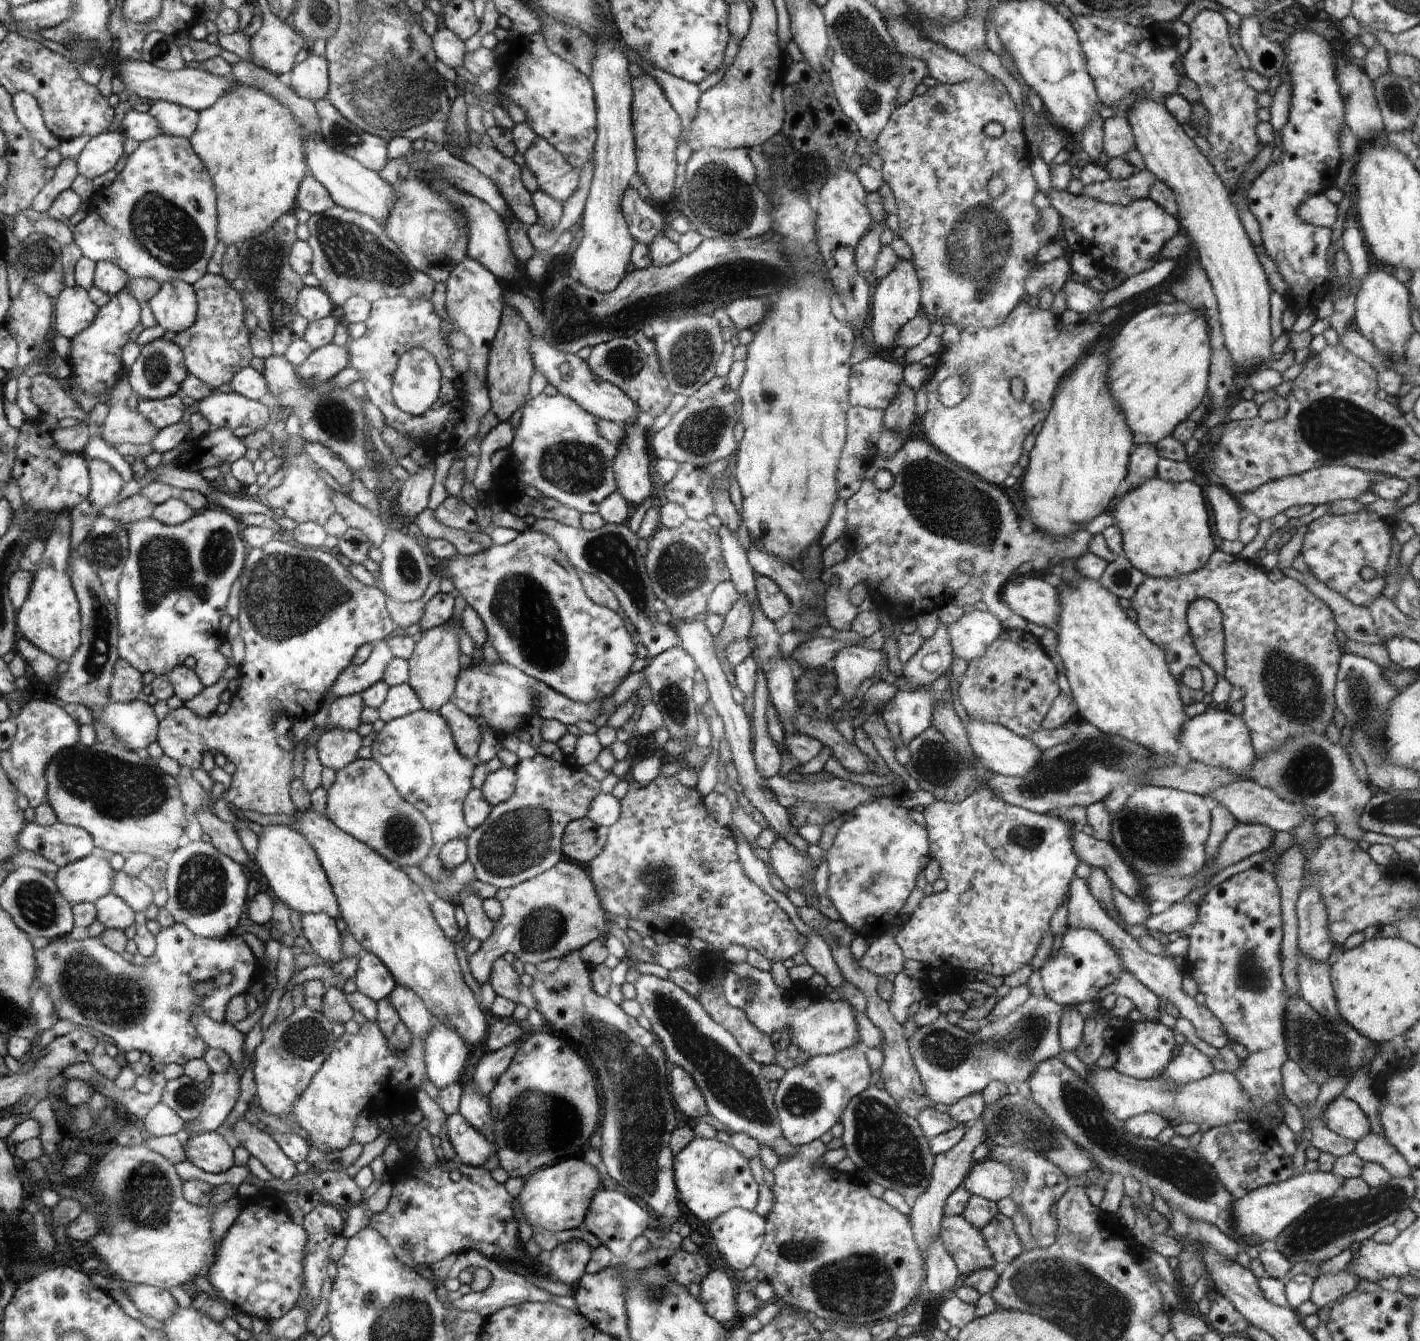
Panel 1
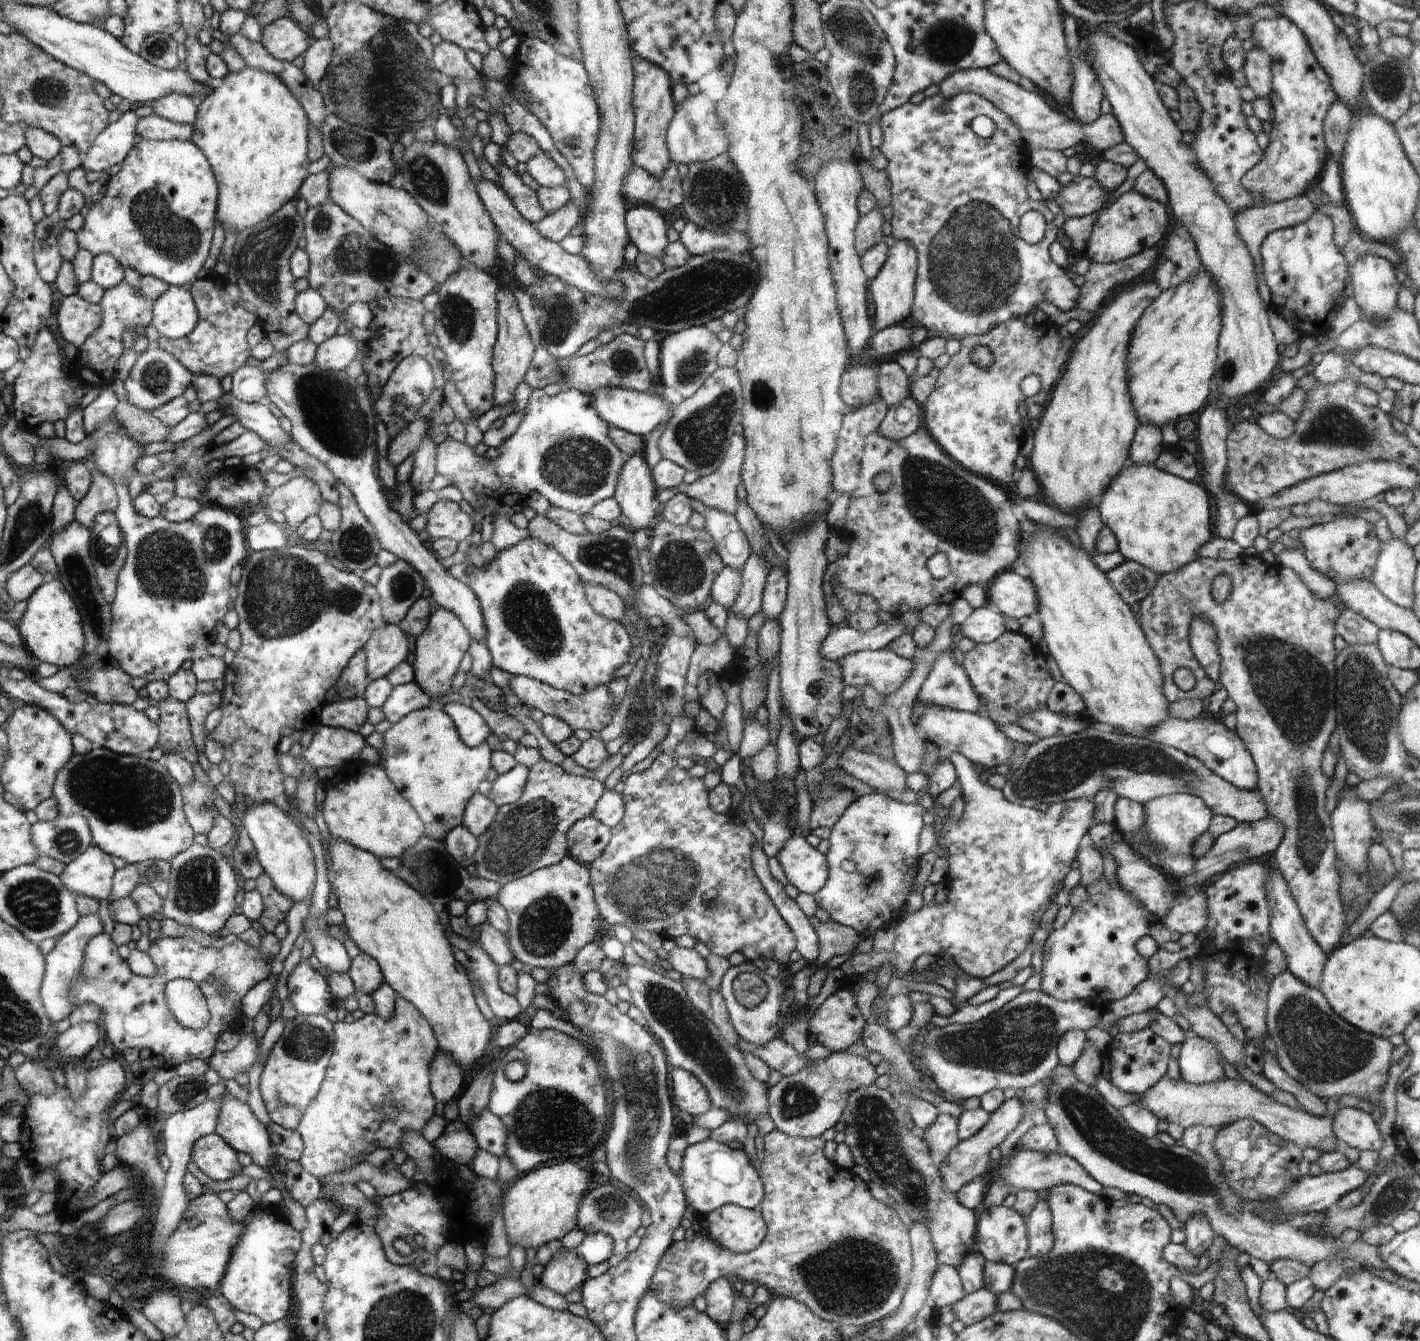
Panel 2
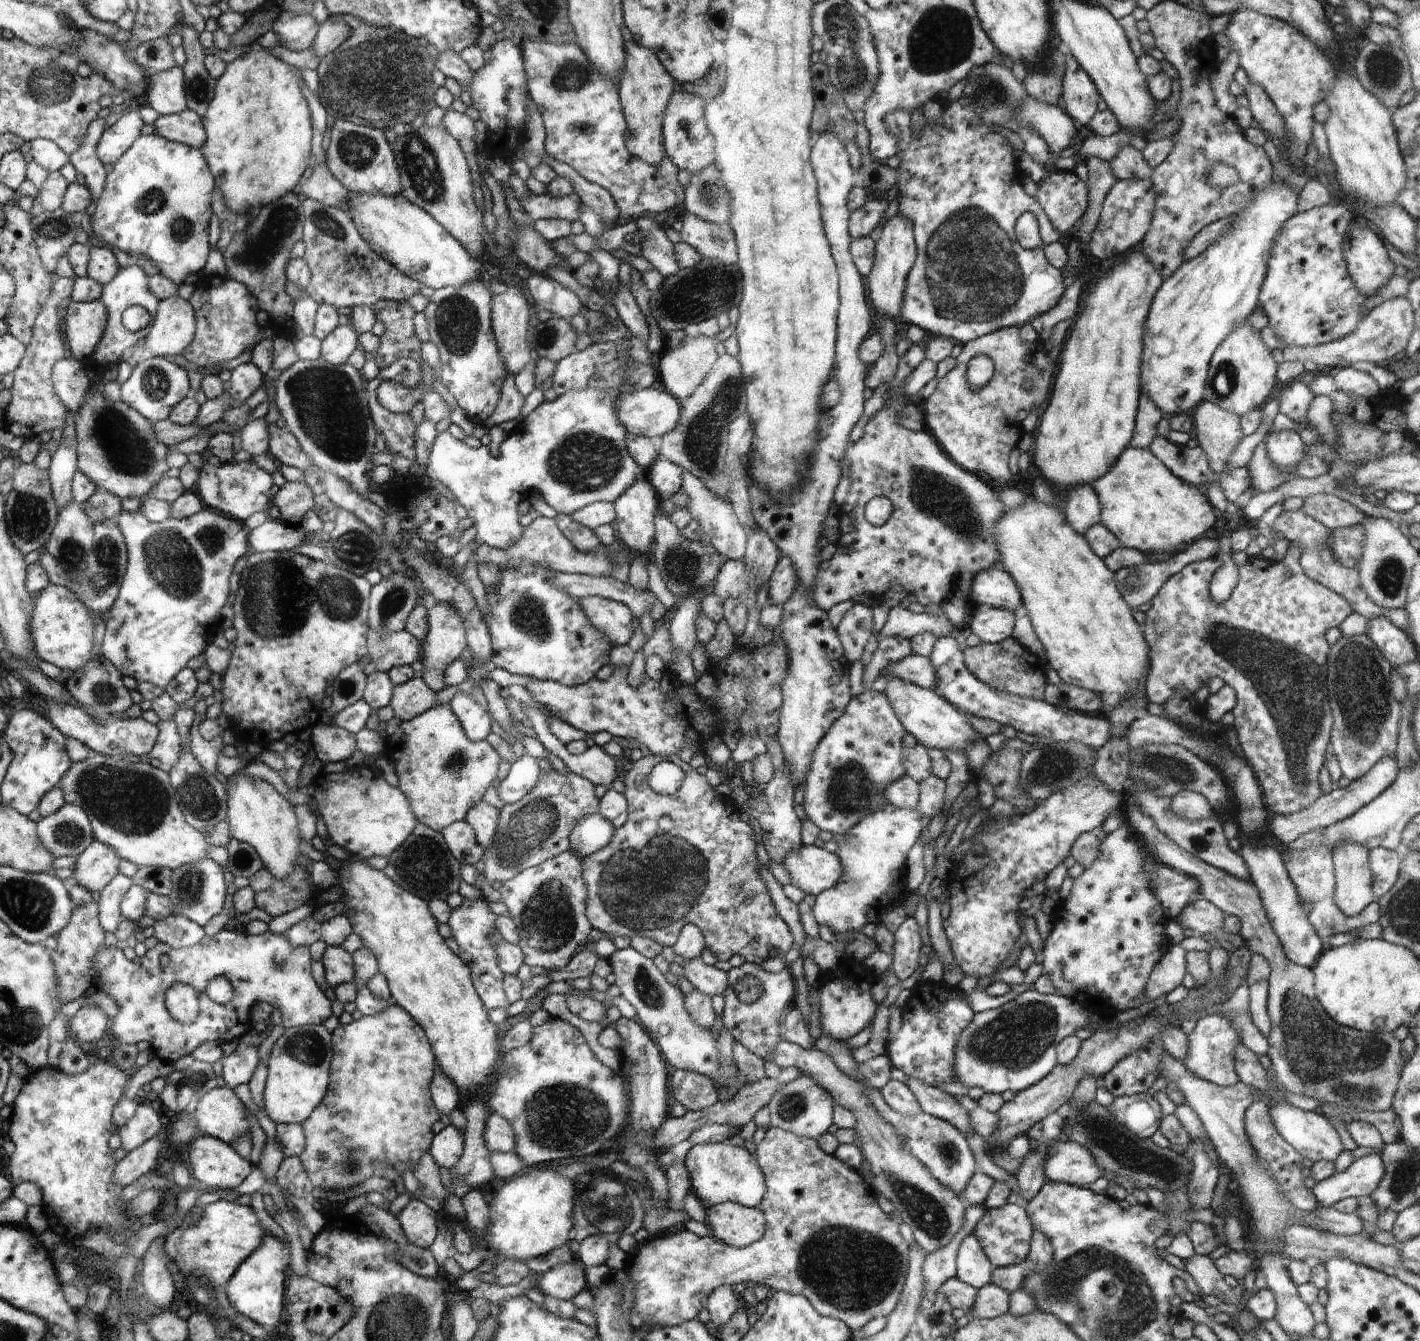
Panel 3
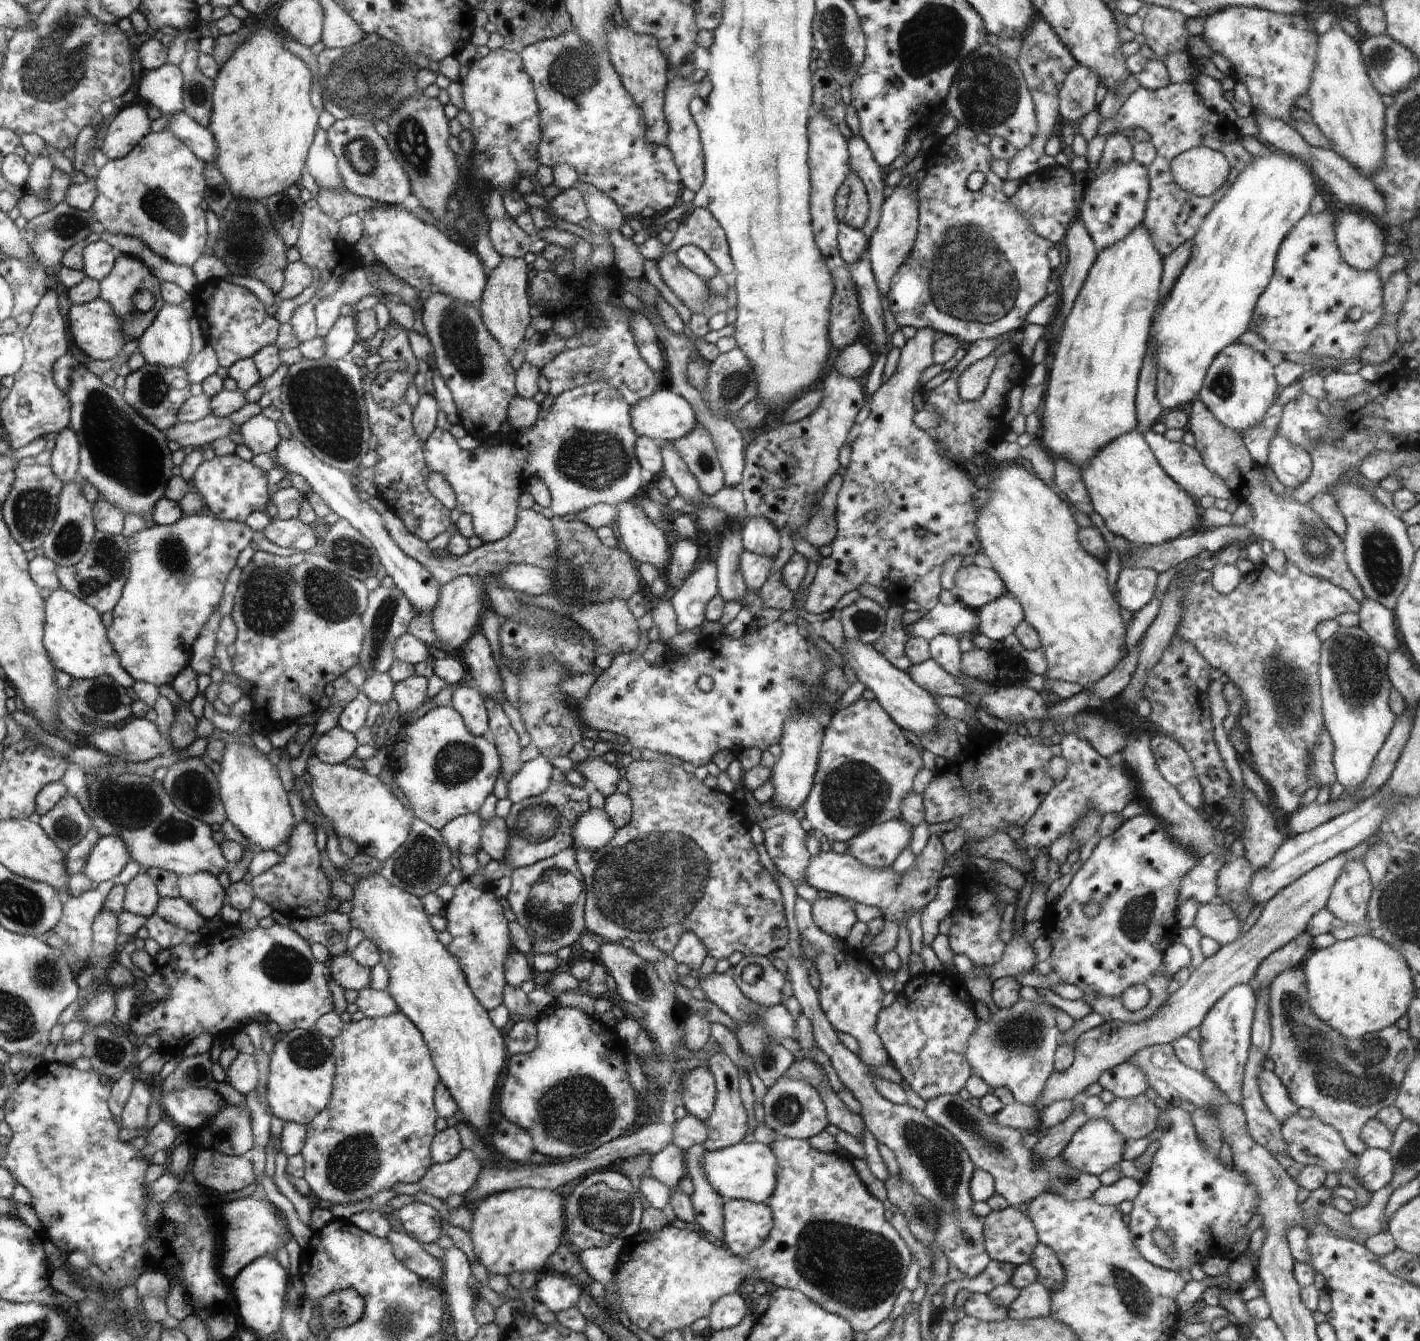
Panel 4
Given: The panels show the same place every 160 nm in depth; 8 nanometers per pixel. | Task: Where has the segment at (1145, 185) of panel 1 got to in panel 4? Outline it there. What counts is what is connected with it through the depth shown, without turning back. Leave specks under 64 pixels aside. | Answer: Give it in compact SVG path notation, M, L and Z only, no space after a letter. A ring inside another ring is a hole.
M1056 165L1042 168L1021 181L1020 189L1011 201L1031 220L1033 229L1053 244L1065 237L1070 224L1078 216L1074 199L1074 172L1068 167Z

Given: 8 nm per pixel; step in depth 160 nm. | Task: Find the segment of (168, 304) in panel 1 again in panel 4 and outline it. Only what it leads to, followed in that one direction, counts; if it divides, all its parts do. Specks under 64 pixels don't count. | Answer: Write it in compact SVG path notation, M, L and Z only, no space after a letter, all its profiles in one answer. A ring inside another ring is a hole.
M167 305L159 312L158 318L154 320L147 331L139 340L139 351L145 358L146 363L160 365L164 368L180 368L190 356L190 322L188 314L181 305Z

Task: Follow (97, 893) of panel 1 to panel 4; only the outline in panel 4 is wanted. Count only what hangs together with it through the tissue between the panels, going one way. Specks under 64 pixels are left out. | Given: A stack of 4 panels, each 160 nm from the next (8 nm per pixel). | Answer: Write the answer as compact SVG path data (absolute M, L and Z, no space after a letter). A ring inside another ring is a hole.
M119 836L100 837L92 847L84 865L84 874L92 881L100 884L110 881L122 872L128 864L131 854L127 845Z

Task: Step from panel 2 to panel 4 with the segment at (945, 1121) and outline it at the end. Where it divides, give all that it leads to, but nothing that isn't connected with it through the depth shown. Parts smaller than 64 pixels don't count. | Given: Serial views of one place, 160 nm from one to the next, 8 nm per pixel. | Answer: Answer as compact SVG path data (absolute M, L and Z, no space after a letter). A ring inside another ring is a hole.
M790 956L785 960L787 964L786 976L792 986L793 995L798 999L800 1003L802 1013L806 1015L806 1018L810 1021L815 1044L818 1048L822 1049L824 1054L828 1055L830 1062L838 1075L838 1078L842 1081L845 1088L848 1089L860 1102L862 1106L859 1113L863 1118L865 1128L870 1130L876 1138L878 1143L886 1144L894 1154L896 1154L897 1162L899 1164L900 1176L908 1181L912 1187L917 1190L924 1198L930 1200L935 1204L939 1214L939 1229L935 1234L934 1244L944 1252L946 1258L949 1260L949 1266L958 1268L960 1272L964 1272L967 1277L975 1278L980 1274L991 1258L988 1256L985 1249L985 1238L983 1235L984 1225L982 1220L972 1212L971 1206L975 1203L972 1200L969 1184L975 1169L974 1163L971 1161L970 1155L964 1150L964 1147L954 1138L951 1132L948 1132L946 1128L936 1124L931 1118L926 1116L923 1110L915 1109L910 1105L897 1105L889 1100L886 1100L876 1090L874 1084L874 1076L867 1064L862 1062L862 1059L854 1052L850 1051L846 1046L842 1045L842 1042L838 1039L837 1031L834 1030L832 1024L828 1020L828 1017L824 1014L819 1003L819 994L817 990L810 985L808 979L808 969L804 967L804 963L800 964L796 957Z

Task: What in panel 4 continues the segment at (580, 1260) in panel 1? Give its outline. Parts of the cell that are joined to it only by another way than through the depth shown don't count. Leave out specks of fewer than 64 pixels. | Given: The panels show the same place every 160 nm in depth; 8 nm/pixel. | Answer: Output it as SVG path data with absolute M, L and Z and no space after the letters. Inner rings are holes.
M546 1272L535 1285L535 1300L545 1304L555 1314L578 1304L580 1288L572 1284L570 1278Z

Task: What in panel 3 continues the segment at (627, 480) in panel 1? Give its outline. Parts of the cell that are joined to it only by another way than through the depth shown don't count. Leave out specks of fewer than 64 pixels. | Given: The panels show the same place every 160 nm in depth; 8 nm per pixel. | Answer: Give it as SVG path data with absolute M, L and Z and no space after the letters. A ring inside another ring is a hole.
M646 478L636 479L636 482L628 487L622 495L613 502L618 520L618 541L634 553L647 557L646 550L650 548L652 540L655 540L655 518L658 514L658 500L656 492L650 486Z

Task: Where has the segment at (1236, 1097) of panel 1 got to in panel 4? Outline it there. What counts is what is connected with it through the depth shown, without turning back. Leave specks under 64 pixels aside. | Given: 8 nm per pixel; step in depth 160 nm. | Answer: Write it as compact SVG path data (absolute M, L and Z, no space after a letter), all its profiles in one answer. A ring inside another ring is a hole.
M1298 1113L1293 1114L1281 1123L1281 1133L1287 1144L1287 1154L1289 1154L1296 1162L1297 1167L1305 1165L1321 1166L1326 1174L1338 1173L1341 1170L1351 1170L1355 1178L1355 1160L1344 1144L1342 1137L1337 1130L1329 1124L1323 1123L1318 1117L1313 1115L1310 1118L1304 1118Z

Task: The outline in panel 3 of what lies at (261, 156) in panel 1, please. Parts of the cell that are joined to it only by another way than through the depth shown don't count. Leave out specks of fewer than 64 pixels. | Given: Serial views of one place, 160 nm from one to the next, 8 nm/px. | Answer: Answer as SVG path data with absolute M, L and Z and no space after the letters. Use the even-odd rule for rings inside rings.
M263 48L228 63L217 80L215 98L202 117L207 140L200 152L228 206L238 214L250 212L254 217L262 210L262 202L256 210L244 204L264 200L266 206L282 198L294 190L309 165L313 128L307 97L303 95L302 76L294 65L284 64Z

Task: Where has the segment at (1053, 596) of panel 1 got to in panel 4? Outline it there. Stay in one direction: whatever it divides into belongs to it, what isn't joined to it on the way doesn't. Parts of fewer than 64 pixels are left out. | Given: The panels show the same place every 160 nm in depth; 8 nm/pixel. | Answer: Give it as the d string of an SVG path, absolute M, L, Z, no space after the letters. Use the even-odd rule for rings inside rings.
M974 564L961 566L955 576L955 582L954 594L958 601L976 611L1008 592L1004 581L993 568Z

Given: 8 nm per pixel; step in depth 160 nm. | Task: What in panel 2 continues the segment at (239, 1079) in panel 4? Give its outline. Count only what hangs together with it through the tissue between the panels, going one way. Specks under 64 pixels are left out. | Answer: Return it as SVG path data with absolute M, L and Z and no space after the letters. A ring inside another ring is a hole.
M241 1034L241 1039L231 1051L216 1051L215 1055L211 1056L208 1060L209 1068L212 1068L214 1072L218 1072L222 1080L234 1079L238 1073L250 1070L256 1060L257 1046L258 1040L254 1037L254 1034Z

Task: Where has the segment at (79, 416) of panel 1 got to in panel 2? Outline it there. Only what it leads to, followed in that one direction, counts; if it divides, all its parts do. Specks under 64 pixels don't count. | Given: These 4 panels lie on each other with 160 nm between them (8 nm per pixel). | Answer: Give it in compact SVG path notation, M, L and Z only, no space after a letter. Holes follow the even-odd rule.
M43 322L36 337L30 356L21 363L20 375L13 382L14 395L10 409L10 418L18 423L22 430L35 428L37 430L40 422L56 422L56 420L66 420L72 410L78 405L78 398L82 394L82 388L78 386L77 379L66 378L62 372L62 362L60 362L60 348Z

